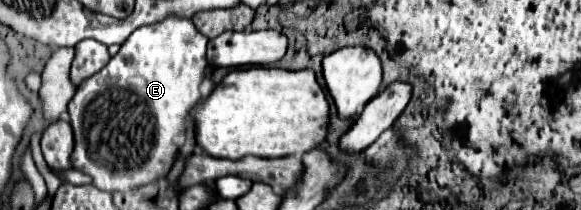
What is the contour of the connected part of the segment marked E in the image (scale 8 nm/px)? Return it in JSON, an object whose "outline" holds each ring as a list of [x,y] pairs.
{"outline":[[[167,17],[165,21],[133,31],[119,53],[99,73],[85,79],[69,101],[69,117],[75,135],[73,169],[81,169],[85,175],[93,177],[93,185],[107,193],[125,193],[169,173],[179,151],[175,137],[185,131],[189,111],[201,99],[199,87],[207,67],[207,41],[209,39],[195,29],[191,19],[179,17]]]}

